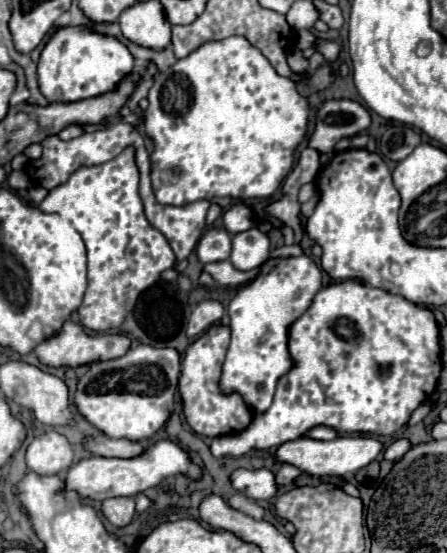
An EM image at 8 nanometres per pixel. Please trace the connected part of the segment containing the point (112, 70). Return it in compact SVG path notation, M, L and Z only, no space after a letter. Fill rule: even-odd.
M67 26L57 30L41 52L37 66L39 90L49 102L77 102L113 92L133 68L135 58L119 40L91 34L87 28Z

